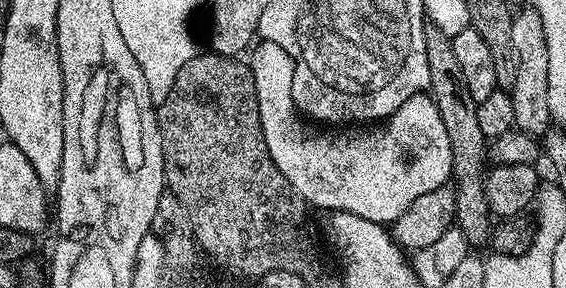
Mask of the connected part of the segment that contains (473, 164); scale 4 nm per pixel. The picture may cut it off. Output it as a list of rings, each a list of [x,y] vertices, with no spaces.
[[[430,23],[424,24],[423,32],[426,41],[426,56],[429,60],[430,73],[430,92],[438,112],[441,113],[441,121],[445,124],[445,131],[449,136],[451,151],[451,170],[453,180],[453,190],[455,193],[455,220],[458,230],[466,237],[468,246],[485,247],[491,239],[493,230],[493,216],[488,208],[488,199],[485,197],[484,181],[487,172],[487,140],[478,124],[477,109],[473,97],[469,94],[468,86],[465,85],[462,78],[461,65],[458,64],[457,56],[453,52],[451,38],[443,33],[439,27]]]

